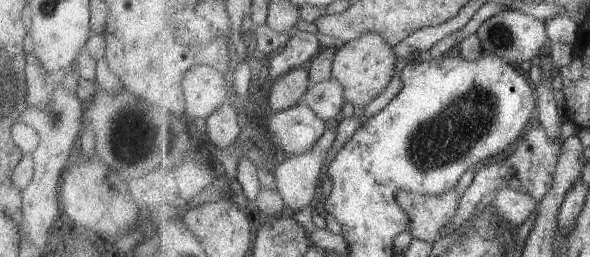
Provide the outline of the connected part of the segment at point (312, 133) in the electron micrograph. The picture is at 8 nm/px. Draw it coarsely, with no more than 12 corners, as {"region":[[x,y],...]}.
{"region":[[303,102],[263,130],[290,156],[310,152],[326,122]]}

